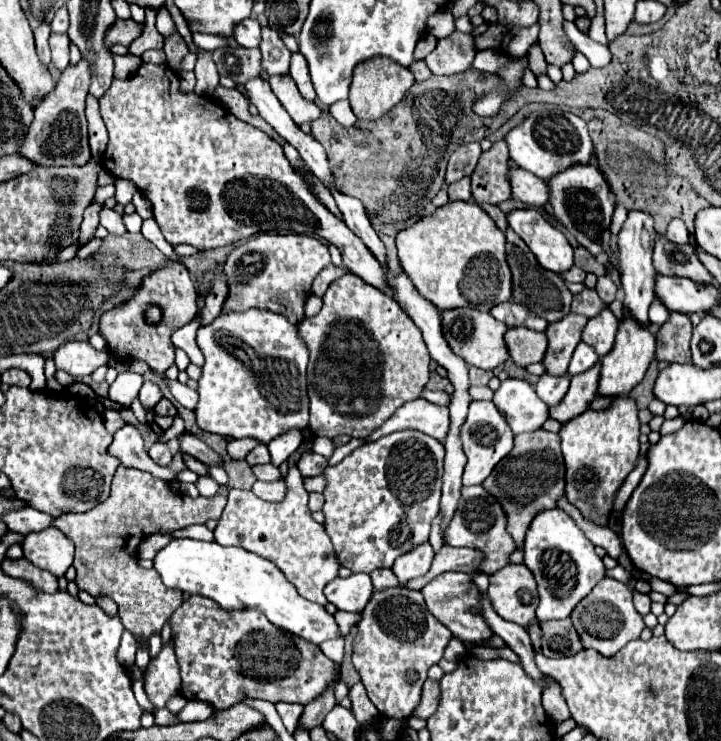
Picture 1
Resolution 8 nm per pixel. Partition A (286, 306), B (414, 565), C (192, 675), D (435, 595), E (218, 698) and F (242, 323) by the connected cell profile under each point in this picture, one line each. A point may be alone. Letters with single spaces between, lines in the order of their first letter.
A
B
C E
D
F

